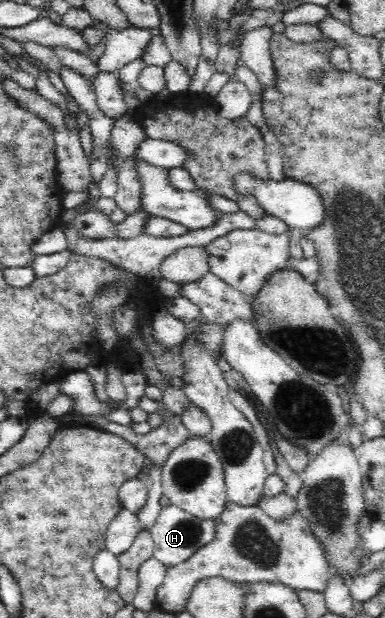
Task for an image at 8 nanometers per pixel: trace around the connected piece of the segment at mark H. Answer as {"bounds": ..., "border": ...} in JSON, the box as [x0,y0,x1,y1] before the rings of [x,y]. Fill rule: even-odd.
{"bounds":[150,504,216,568],"border":[[[168,504],[160,511],[157,523],[150,533],[153,537],[153,556],[167,568],[171,568],[184,563],[201,547],[208,545],[216,535],[216,525],[214,520],[199,519],[175,505]]]}

